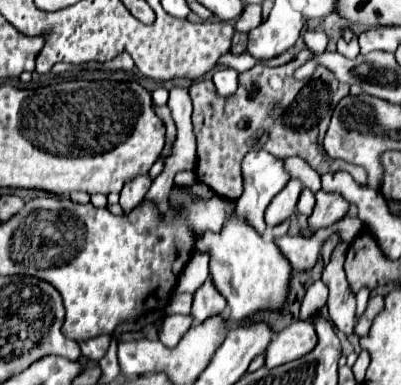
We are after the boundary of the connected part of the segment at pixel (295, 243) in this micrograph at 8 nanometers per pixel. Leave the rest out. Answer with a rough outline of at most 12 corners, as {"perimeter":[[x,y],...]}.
{"perimeter":[[335,225],[311,237],[283,235],[275,245],[295,271],[317,263]]}

